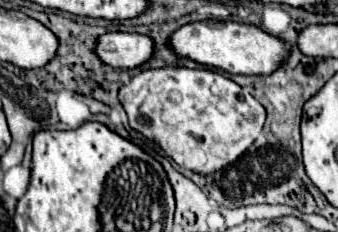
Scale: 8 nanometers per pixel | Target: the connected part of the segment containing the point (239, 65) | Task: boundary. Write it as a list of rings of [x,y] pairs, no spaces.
[[[204,20],[178,28],[170,38],[172,48],[178,56],[188,56],[190,60],[206,66],[220,68],[230,74],[252,74],[252,76],[268,76],[276,72],[286,60],[286,44],[284,40],[260,30],[252,24],[240,22],[218,22]]]

